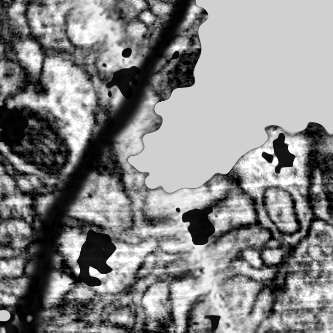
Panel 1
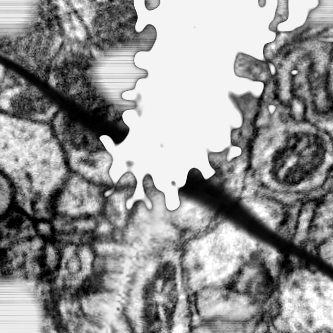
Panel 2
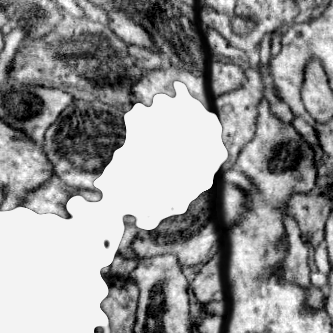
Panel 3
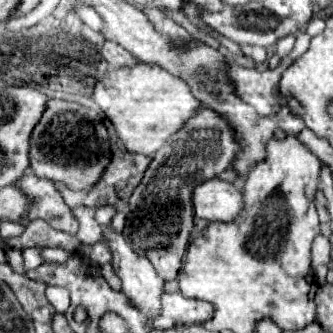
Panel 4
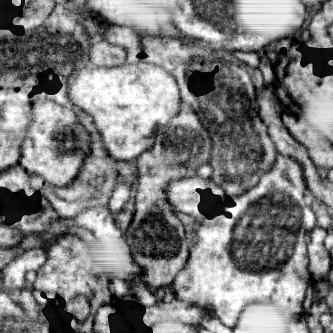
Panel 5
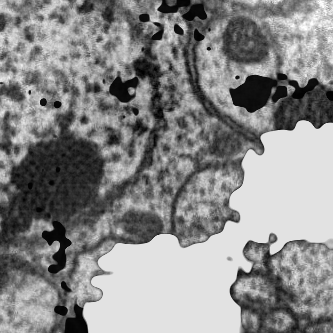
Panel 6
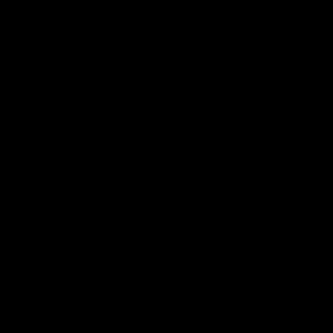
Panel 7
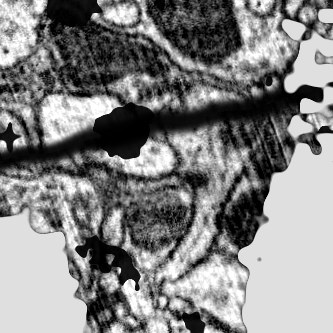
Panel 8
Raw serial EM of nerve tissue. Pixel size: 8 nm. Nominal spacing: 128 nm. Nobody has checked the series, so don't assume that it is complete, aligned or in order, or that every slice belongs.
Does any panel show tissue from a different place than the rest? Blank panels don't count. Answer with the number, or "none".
6

